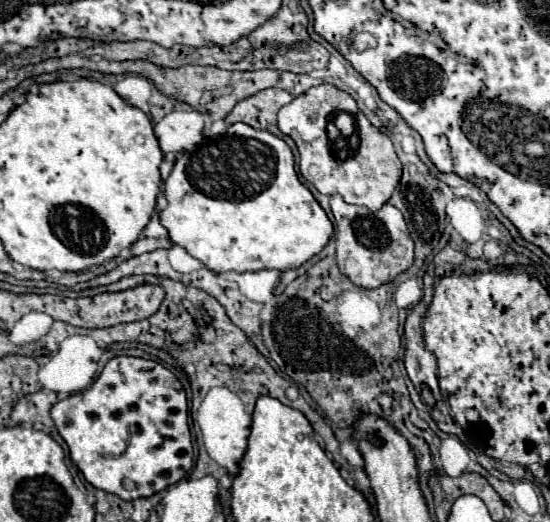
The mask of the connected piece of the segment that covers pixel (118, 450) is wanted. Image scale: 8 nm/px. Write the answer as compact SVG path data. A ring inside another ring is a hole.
M133 356L111 358L93 386L59 400L53 406L51 418L57 432L69 446L73 464L83 472L85 480L99 490L117 494L121 500L131 502L137 498L151 498L153 494L179 482L193 466L185 388L179 378L159 362Z

